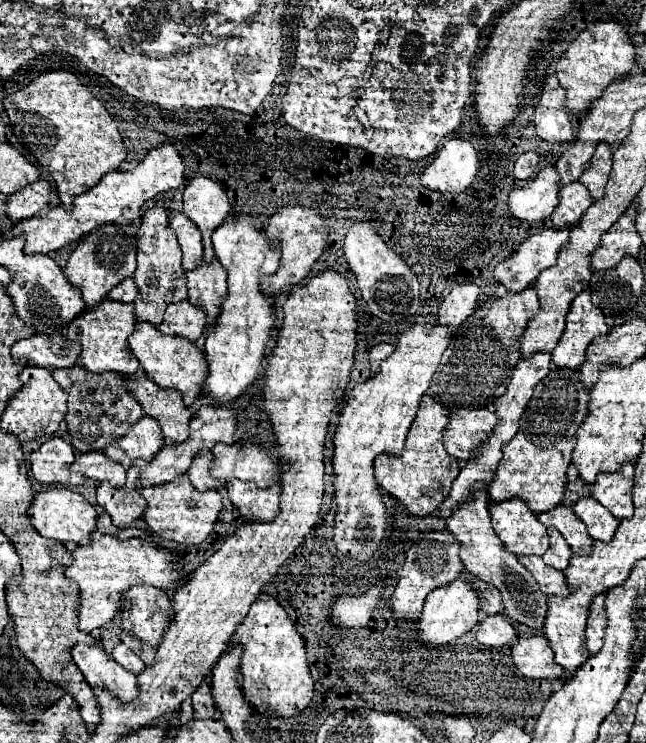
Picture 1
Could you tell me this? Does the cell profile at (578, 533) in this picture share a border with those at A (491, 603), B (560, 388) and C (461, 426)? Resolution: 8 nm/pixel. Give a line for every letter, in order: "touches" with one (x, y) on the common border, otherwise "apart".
A: apart
B: touches (547, 510)
C: apart

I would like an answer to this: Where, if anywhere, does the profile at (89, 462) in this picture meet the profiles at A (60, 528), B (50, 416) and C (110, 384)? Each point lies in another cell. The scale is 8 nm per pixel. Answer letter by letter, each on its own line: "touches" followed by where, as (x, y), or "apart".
A: apart
B: apart
C: touches (88, 451)

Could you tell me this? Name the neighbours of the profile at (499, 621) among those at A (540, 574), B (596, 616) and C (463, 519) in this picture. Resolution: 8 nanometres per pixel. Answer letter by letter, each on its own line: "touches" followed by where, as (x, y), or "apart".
A: apart
B: apart
C: touches (507, 617)

